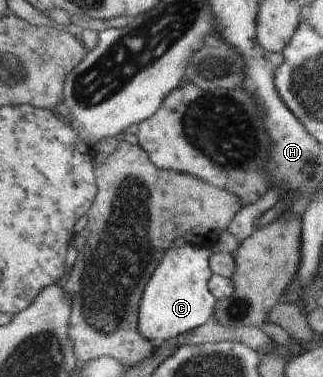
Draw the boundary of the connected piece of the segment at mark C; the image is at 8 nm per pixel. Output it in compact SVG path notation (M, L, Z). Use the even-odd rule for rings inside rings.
M186 244L180 248L170 248L164 252L158 267L145 285L139 302L137 330L151 341L154 349L164 341L180 334L186 334L205 324L213 317L217 299L208 289L208 280L212 275L209 257L212 251L207 248Z

